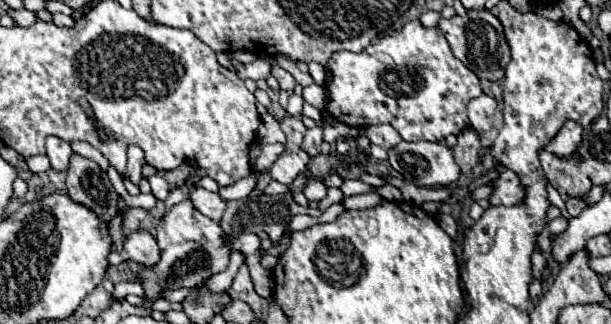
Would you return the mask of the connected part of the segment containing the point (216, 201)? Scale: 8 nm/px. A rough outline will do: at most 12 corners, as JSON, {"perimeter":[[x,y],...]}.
{"perimeter":[[198,188],[190,194],[194,206],[220,220],[226,200],[220,194]]}

